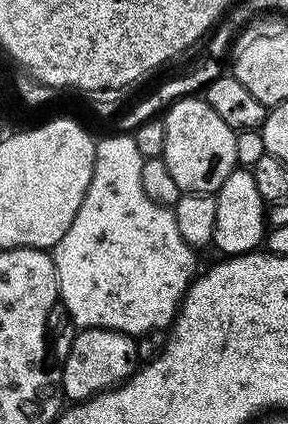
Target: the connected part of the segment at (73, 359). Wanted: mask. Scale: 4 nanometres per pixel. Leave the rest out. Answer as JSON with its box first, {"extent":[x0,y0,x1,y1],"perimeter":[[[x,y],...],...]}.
{"extent":[60,328,139,403],"perimeter":[[[108,328],[79,329],[72,340],[72,352],[61,359],[62,382],[60,390],[71,403],[87,402],[88,399],[103,394],[126,382],[139,369],[139,343],[131,335]]]}

